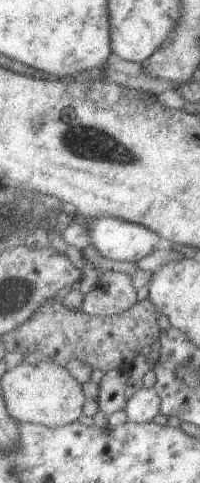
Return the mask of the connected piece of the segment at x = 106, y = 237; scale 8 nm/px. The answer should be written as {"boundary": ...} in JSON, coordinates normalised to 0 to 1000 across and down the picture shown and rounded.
{"boundary":[[[590,449],[430,455],[460,505],[520,532],[680,545],[765,528],[825,505],[810,487],[715,464]]]}

